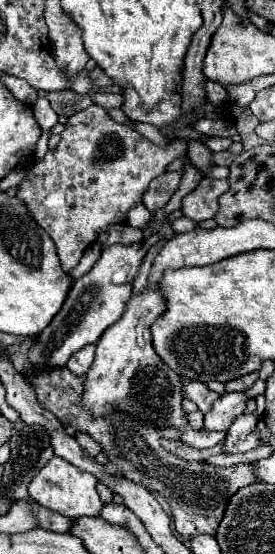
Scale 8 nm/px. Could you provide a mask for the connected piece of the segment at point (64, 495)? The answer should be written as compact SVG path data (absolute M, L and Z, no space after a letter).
M54 455L36 473L36 477L32 477L28 493L36 503L40 503L40 505L44 505L52 511L58 511L60 515L66 515L70 519L78 519L78 517L84 517L84 515L96 517L96 515L100 515L100 509L102 509L102 501L96 493L96 483L98 481L96 481L94 475L90 475L90 473L86 473L86 471L82 471L82 469L78 469L78 467L70 465L68 461Z

